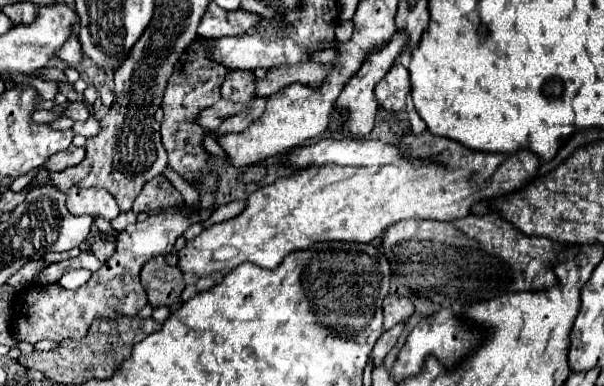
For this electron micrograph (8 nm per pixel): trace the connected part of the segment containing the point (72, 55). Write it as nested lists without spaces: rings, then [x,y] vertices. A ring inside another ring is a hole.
[[[71,37],[63,47],[61,47],[61,55],[57,55],[59,59],[63,59],[63,61],[67,61],[69,65],[77,65],[79,63],[79,59],[81,59],[81,45],[79,45],[79,39],[75,39],[75,37]]]

